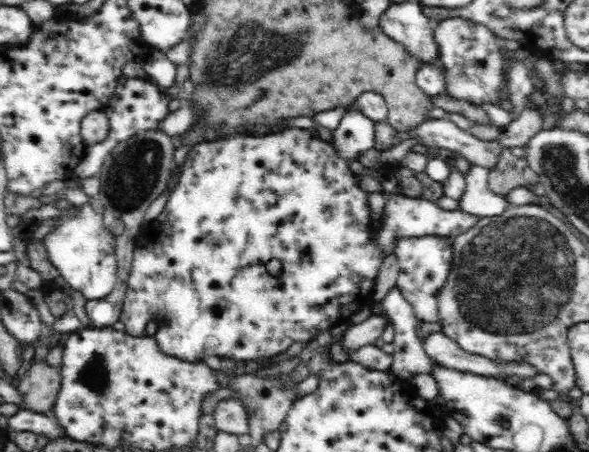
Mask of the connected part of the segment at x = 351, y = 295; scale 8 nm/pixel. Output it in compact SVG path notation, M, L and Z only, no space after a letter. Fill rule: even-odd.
M348 109L339 122L333 135L333 144L326 144L320 137L312 136L308 129L288 128L280 132L270 132L264 135L232 135L204 141L191 146L187 153L178 185L170 191L168 201L161 214L150 222L148 243L138 251L132 260L132 267L127 281L120 321L125 325L125 331L134 337L148 335L147 325L150 320L158 320L158 329L154 339L158 342L164 354L174 356L189 362L204 362L214 355L221 359L258 360L274 357L286 351L292 343L307 343L321 331L334 325L348 321L360 309L370 307L373 303L372 294L378 269L383 260L394 252L394 246L401 237L422 237L437 235L447 238L458 237L461 233L474 227L480 216L466 213L460 209L438 207L432 199L426 197L406 197L402 193L389 195L384 205L382 221L378 227L373 227L370 221L369 197L359 185L356 174L348 167L348 161L358 159L360 153L374 147L375 122L363 115L358 109ZM272 259L282 261L282 273L272 276L265 265Z

